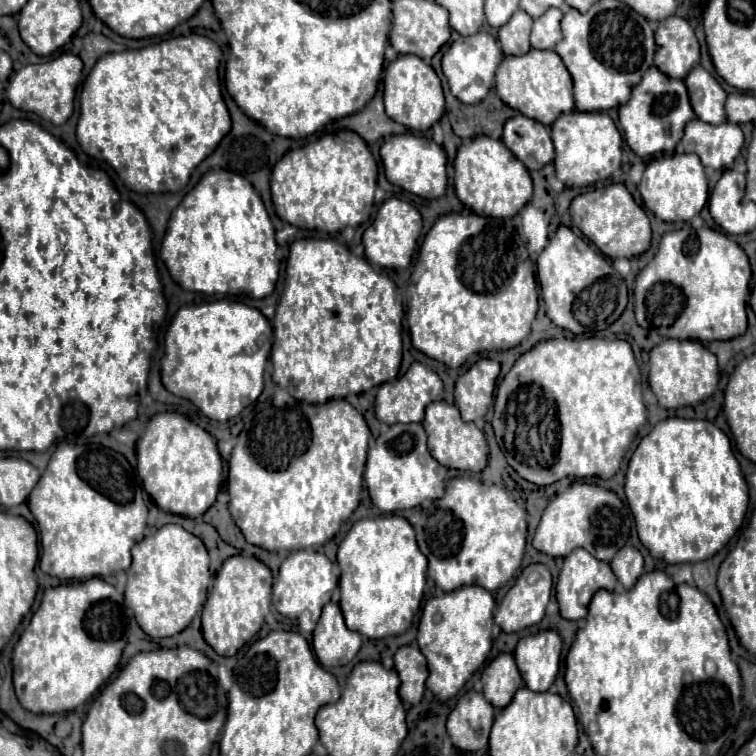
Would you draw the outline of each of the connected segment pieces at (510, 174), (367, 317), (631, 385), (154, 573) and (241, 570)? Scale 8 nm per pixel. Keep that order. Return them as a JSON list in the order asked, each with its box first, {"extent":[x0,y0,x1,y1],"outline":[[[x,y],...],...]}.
[{"extent":[454,136,532,218],"outline":[[[474,136],[462,142],[454,160],[454,186],[466,208],[492,218],[516,216],[532,196],[528,168],[504,146],[504,142],[490,136]]]},{"extent":[272,240,402,404],"outline":[[[296,240],[286,262],[286,288],[272,320],[272,378],[296,400],[310,404],[390,382],[402,360],[402,316],[396,284],[366,258],[354,256],[336,240]]]},{"extent":[494,338,646,486],"outline":[[[550,338],[524,352],[502,378],[494,402],[494,432],[506,462],[524,480],[548,486],[566,476],[610,478],[618,472],[626,448],[646,422],[646,406],[638,386],[638,364],[626,340]]]},{"extent":[126,524,212,638],"outline":[[[166,524],[132,548],[132,566],[126,582],[126,602],[140,628],[152,638],[182,632],[202,608],[212,574],[204,542],[178,524]]]},{"extent":[202,556,272,656],"outline":[[[230,556],[216,574],[216,584],[210,588],[210,598],[204,604],[202,634],[204,640],[222,656],[234,656],[250,638],[258,634],[270,612],[272,572],[258,558]]]}]

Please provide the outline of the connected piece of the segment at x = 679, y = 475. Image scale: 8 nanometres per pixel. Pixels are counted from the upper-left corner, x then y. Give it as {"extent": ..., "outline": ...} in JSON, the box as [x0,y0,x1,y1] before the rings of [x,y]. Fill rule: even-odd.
{"extent":[626,418,748,564],"outline":[[[666,418],[642,438],[626,470],[626,498],[642,544],[666,564],[700,562],[714,556],[742,526],[748,510],[748,484],[734,458],[730,438],[708,420]]]}

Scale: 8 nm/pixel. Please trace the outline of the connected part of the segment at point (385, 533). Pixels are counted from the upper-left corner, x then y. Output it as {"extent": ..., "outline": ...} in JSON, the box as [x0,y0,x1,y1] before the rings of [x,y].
{"extent":[338,514,428,638],"outline":[[[382,514],[378,518],[364,518],[358,520],[344,542],[338,548],[338,566],[342,570],[340,574],[340,608],[346,620],[346,626],[350,630],[356,630],[368,638],[386,638],[386,636],[398,636],[404,634],[414,614],[421,608],[422,594],[426,586],[426,570],[428,560],[424,554],[420,554],[420,548],[416,546],[416,536],[412,524],[398,516],[398,514]]]}

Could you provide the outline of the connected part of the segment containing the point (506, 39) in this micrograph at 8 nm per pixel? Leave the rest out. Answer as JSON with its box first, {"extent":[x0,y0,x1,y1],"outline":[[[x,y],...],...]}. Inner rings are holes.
{"extent":[498,10,532,54],"outline":[[[518,10],[498,32],[498,40],[502,44],[502,50],[504,54],[526,54],[530,50],[530,42],[528,42],[528,36],[530,36],[530,30],[532,30],[532,18],[524,12],[524,10]]]}

